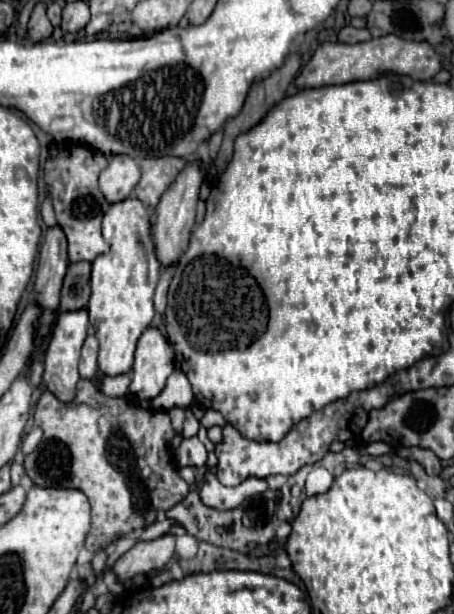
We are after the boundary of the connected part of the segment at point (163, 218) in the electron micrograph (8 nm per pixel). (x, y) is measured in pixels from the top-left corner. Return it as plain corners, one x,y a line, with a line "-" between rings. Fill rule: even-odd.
198,164
186,166
174,184
168,188
168,192
162,196
160,204
156,206
152,218
150,218
150,234
154,236
154,250
158,256
158,262
166,268
172,266
180,260
184,250
188,248
190,232
194,226
194,216
196,216
196,202
198,202
198,192
202,184
202,170

